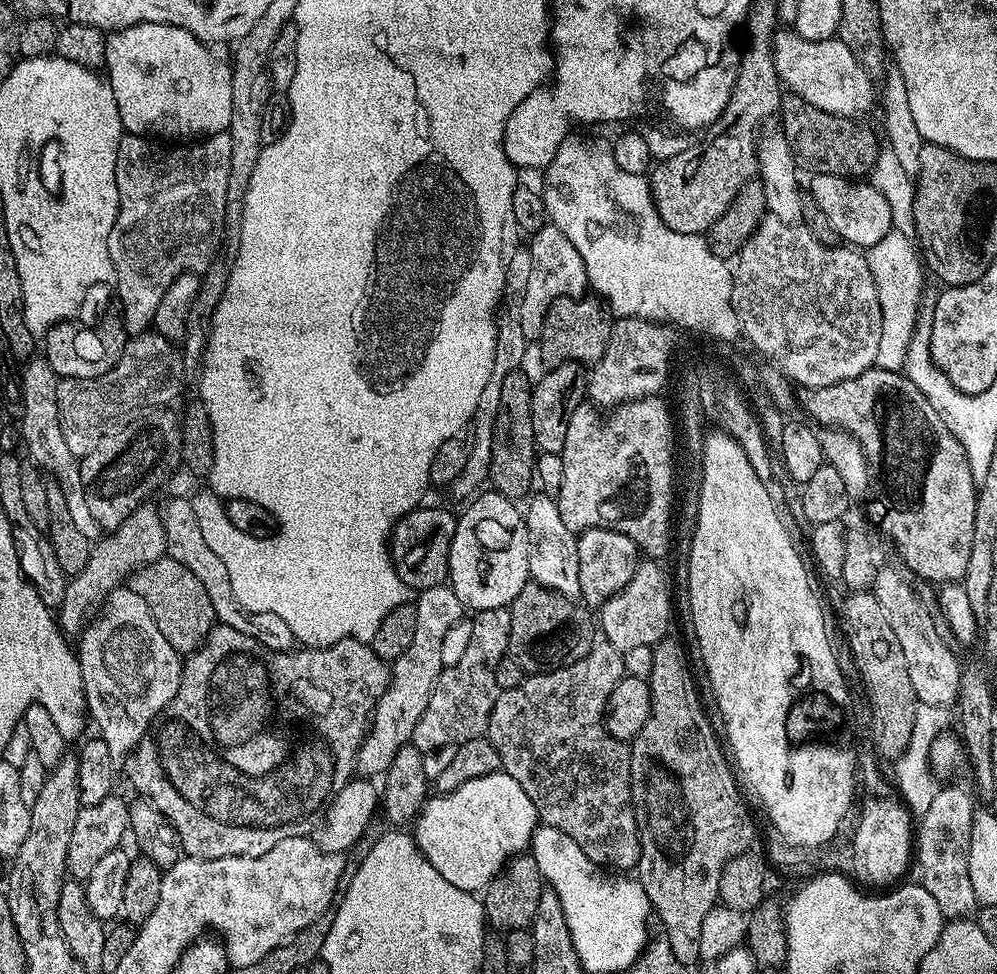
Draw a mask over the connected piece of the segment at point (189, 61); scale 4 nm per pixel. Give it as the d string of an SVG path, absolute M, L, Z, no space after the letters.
M146 22L145 24L135 24L129 28L121 28L118 32L113 32L107 37L108 49L106 50L106 84L112 89L112 98L118 106L118 114L120 115L120 127L125 133L134 136L155 137L155 132L160 136L165 136L168 142L192 142L197 138L207 138L218 134L219 132L227 132L230 126L231 116L231 76L232 69L227 63L223 64L220 60L215 60L211 56L209 45L199 40L194 34L190 34L185 28L176 26L166 26L165 24L155 24L154 22Z

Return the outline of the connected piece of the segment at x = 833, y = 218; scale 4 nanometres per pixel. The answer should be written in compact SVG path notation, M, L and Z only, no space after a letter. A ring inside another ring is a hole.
M820 173L813 175L810 182L812 182L810 195L816 199L818 206L822 206L828 225L835 230L837 237L845 245L867 250L893 229L890 206L886 198L882 198L882 194L870 182Z

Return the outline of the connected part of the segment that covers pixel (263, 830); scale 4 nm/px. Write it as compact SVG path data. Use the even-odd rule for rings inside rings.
M217 623L199 648L183 661L184 673L178 686L178 694L164 709L155 725L154 731L141 740L140 745L130 757L132 763L132 784L139 795L155 806L174 826L180 839L184 856L193 856L199 860L213 860L227 856L257 856L274 850L282 838L308 836L319 825L324 811L336 796L337 788L346 786L353 779L356 766L356 752L360 748L368 725L376 711L378 698L388 688L390 679L389 665L378 654L374 654L371 643L362 640L343 640L334 642L329 648L301 647L291 652L275 652L262 642L254 642L246 634L230 626Z

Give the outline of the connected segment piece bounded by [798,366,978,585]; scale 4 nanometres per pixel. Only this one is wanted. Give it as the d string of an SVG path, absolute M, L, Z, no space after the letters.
M873 366L858 374L858 378L846 378L846 382L838 382L834 386L805 388L799 393L798 400L822 423L828 424L824 426L848 433L862 446L871 475L880 479L884 487L884 500L888 503L884 508L884 517L880 520L880 528L896 543L904 559L903 567L913 577L916 575L924 580L940 580L941 585L963 581L966 565L970 562L970 546L974 542L978 481L972 477L964 447L958 438L954 438L922 390L918 390L918 386L914 386L907 375Z

